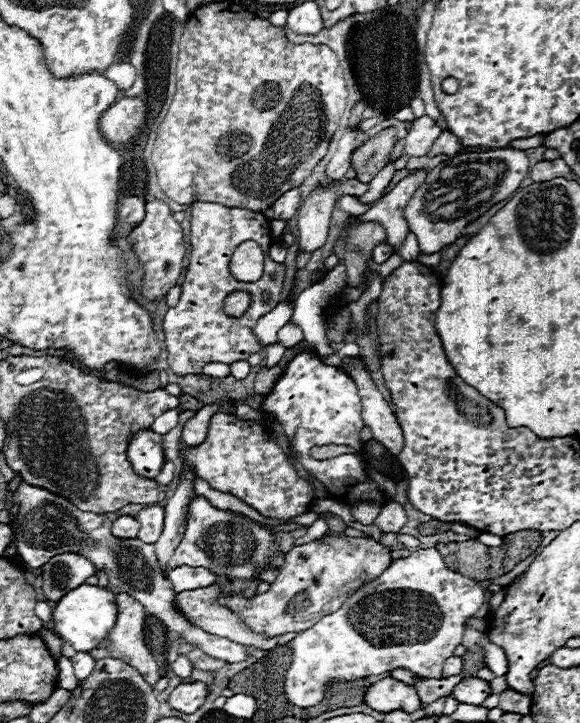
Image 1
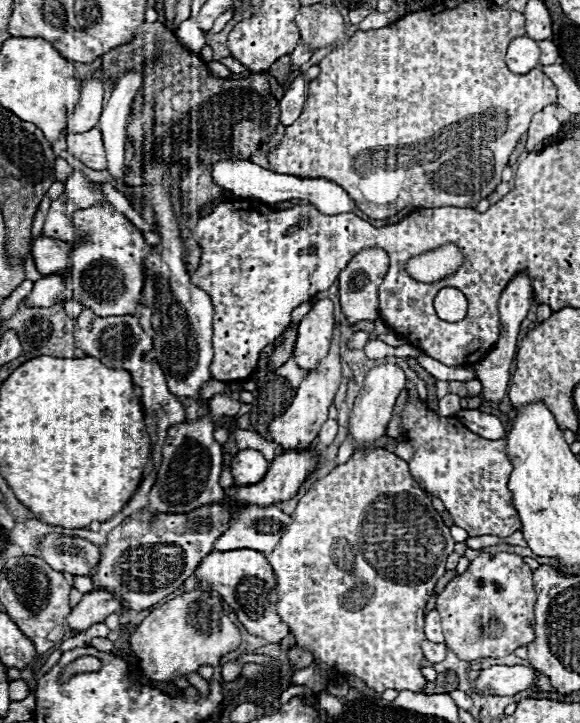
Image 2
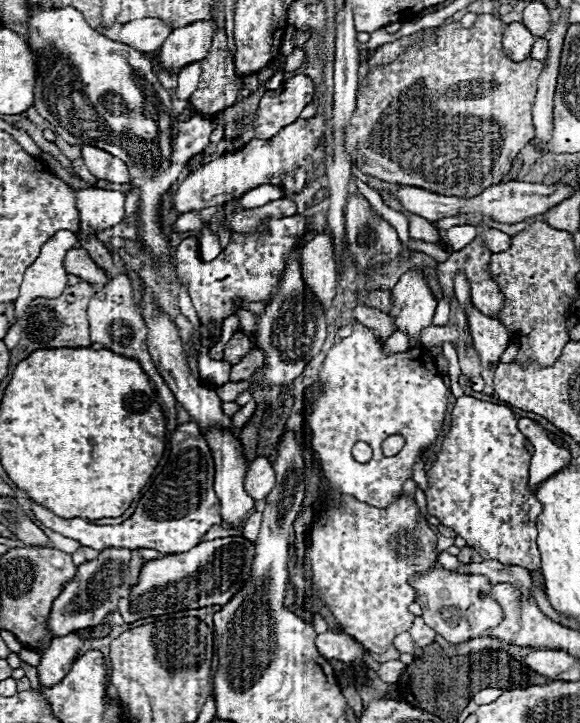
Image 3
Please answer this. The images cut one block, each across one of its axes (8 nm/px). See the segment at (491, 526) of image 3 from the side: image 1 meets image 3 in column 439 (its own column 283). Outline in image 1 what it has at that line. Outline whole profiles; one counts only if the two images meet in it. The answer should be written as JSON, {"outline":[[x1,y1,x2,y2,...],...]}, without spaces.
{"outline":[[218,410,210,418,206,440,198,446,184,448,182,458,184,464,194,468,194,474,206,480,214,490,234,494,262,516,288,520,310,510,314,488,296,474,282,448,270,438,270,432,254,420,242,420,236,414]]}

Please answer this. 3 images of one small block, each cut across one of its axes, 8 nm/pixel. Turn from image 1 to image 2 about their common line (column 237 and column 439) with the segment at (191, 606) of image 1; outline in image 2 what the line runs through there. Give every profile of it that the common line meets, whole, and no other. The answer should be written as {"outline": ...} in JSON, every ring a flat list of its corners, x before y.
{"outline":[[436,610,426,614,426,618,424,618,424,634,432,642,444,642,444,634,442,634,442,628,440,628,440,616,438,616]]}

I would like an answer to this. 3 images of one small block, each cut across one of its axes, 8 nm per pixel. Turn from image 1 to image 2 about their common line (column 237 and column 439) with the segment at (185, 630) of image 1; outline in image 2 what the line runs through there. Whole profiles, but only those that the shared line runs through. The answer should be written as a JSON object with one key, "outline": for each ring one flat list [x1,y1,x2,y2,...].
{"outline":[[428,640,422,642,422,650,424,650,426,660,430,660,432,664,442,662,446,658,446,652,448,652,446,644,436,644,436,642,428,642]]}

